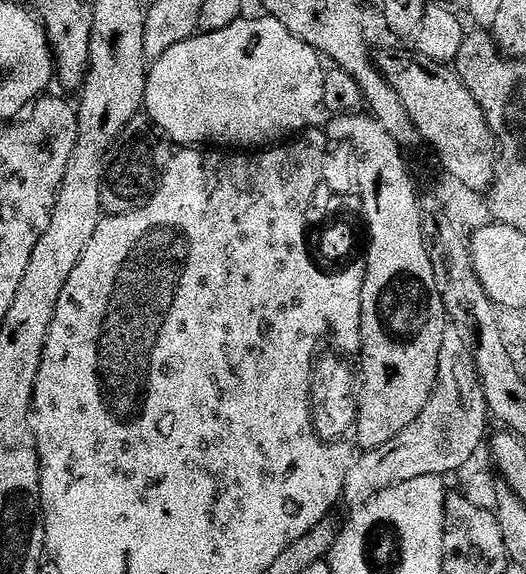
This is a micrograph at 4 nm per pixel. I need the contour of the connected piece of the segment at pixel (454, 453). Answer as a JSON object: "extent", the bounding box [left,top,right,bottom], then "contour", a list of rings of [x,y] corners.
{"extent":[343,326,488,510],"contour":[[[450,326],[442,338],[442,350],[438,350],[438,378],[430,402],[426,402],[422,414],[418,414],[398,438],[390,438],[386,446],[369,448],[357,456],[350,474],[346,474],[343,503],[348,503],[349,509],[357,510],[382,494],[382,490],[410,482],[410,478],[444,478],[447,472],[459,473],[461,468],[473,463],[472,455],[479,450],[488,424],[488,403],[474,362],[472,345],[461,329]]]}

